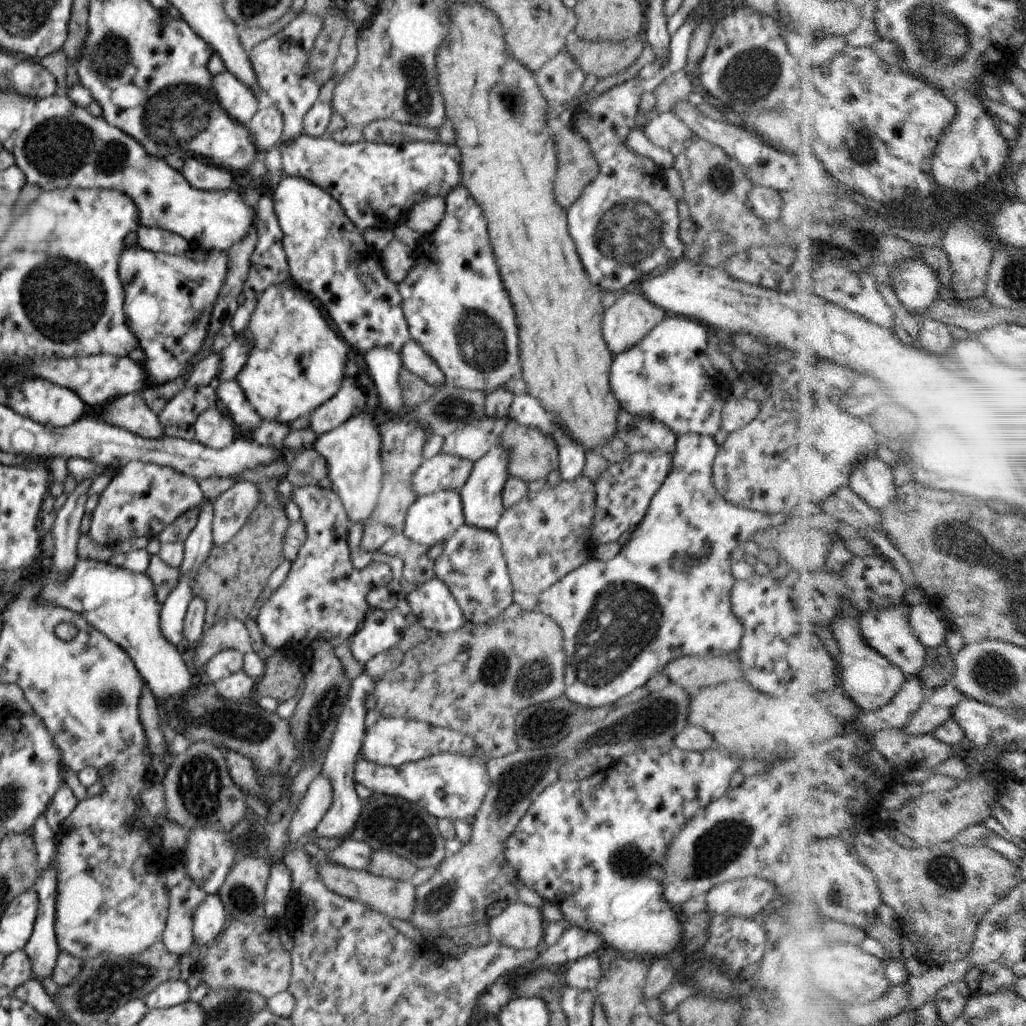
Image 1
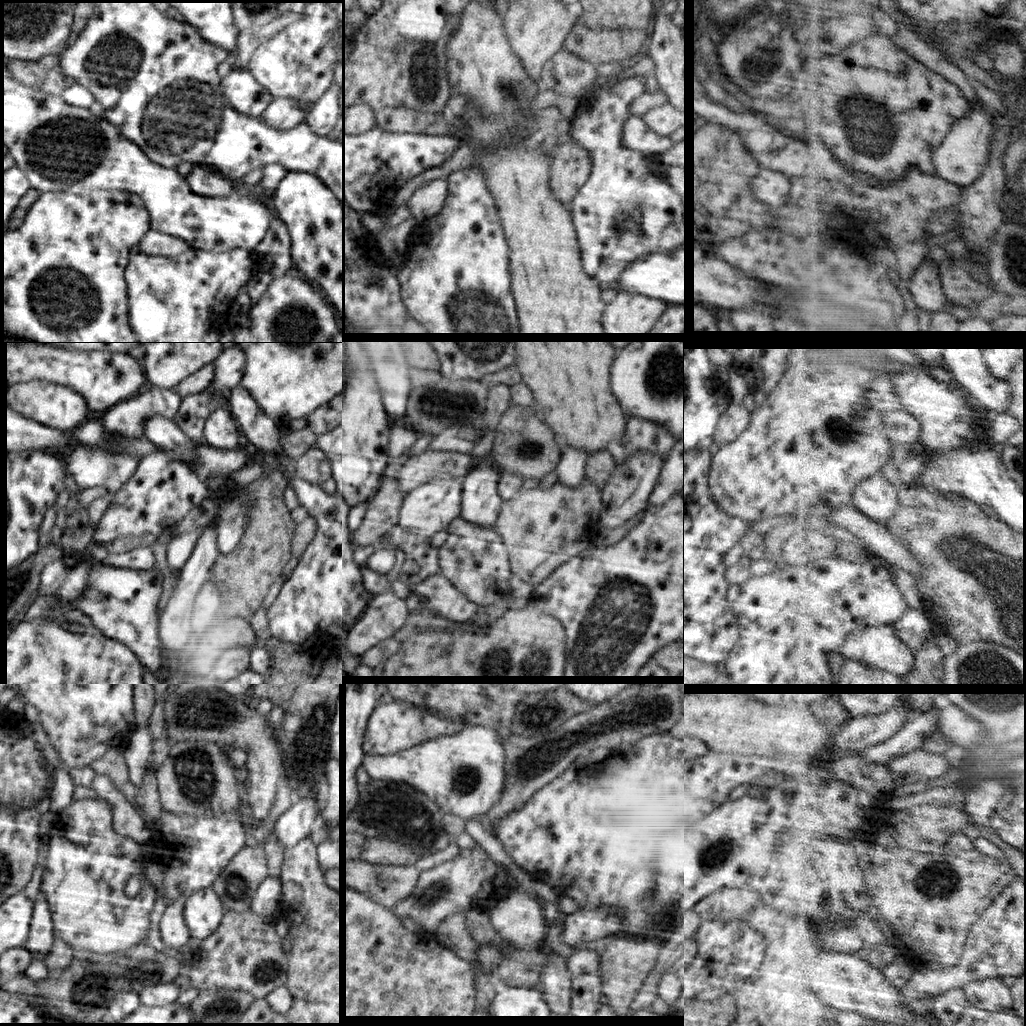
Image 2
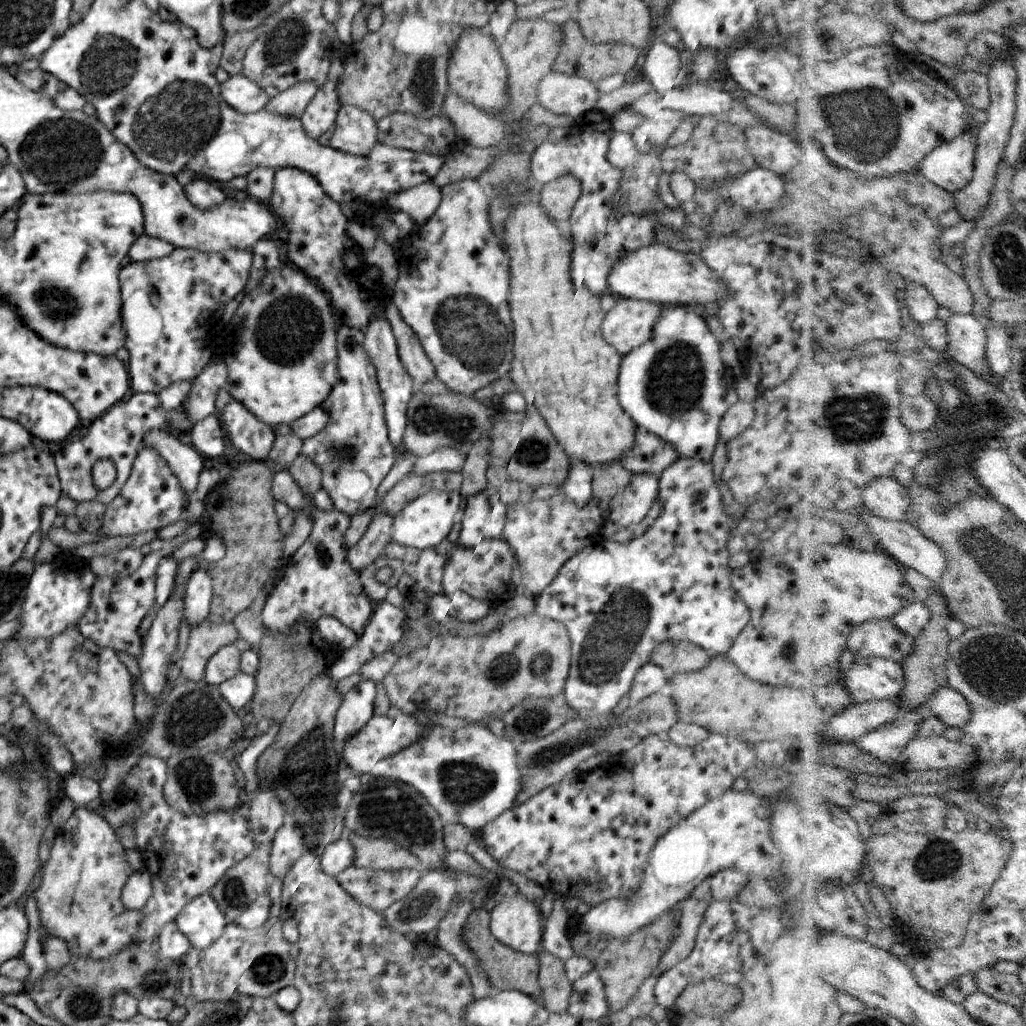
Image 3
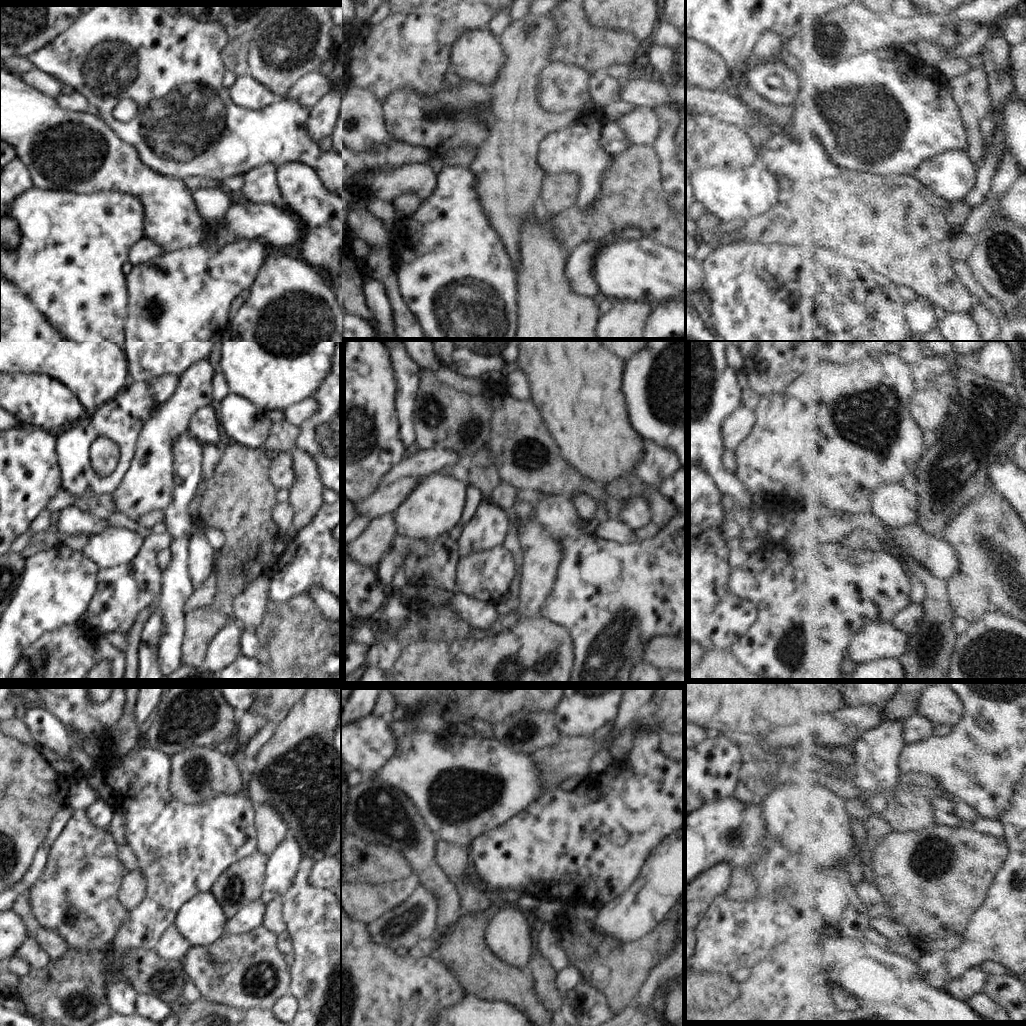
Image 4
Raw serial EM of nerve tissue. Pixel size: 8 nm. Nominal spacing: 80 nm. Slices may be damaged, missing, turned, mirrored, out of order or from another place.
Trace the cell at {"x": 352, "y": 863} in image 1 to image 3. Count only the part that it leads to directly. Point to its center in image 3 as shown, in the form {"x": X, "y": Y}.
{"x": 337, "y": 856}

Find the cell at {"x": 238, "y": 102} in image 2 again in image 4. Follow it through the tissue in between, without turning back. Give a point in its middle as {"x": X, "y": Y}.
{"x": 248, "y": 93}

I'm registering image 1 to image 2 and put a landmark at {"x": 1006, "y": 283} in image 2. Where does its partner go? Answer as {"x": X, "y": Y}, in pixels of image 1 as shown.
{"x": 997, "y": 294}

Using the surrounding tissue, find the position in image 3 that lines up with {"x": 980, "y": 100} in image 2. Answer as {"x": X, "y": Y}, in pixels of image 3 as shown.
{"x": 974, "y": 105}

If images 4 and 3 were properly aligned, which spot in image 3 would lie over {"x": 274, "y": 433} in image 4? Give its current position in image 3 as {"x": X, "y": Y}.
{"x": 275, "y": 446}

